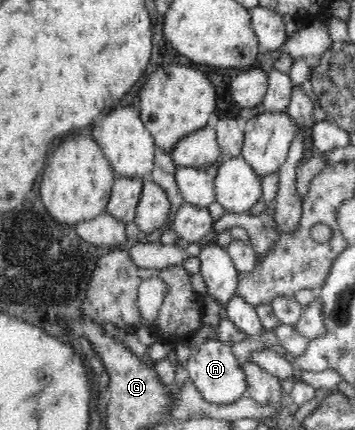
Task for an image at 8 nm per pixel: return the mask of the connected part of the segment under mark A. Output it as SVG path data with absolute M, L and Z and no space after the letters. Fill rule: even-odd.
M213 339L205 341L193 349L186 366L191 382L201 392L205 402L211 403L211 405L233 405L247 394L246 376L239 360L233 355L230 347L222 342Z

